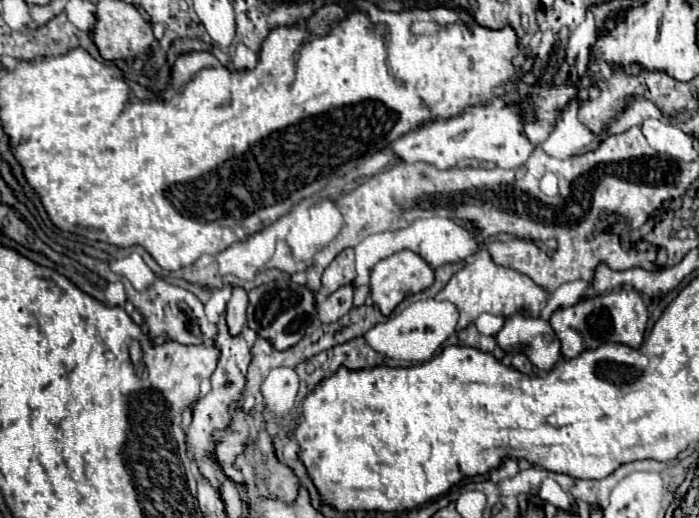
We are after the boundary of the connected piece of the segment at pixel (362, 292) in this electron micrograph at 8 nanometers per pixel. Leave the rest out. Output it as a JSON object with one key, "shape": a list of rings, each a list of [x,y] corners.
{"shape":[[[368,285],[356,288],[356,290],[354,291],[353,304],[354,307],[358,307],[364,304],[373,304],[372,299],[370,297],[370,289]]]}

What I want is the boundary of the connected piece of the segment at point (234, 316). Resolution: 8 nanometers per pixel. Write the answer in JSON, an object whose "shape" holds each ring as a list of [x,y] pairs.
{"shape":[[[240,286],[232,288],[232,298],[228,302],[228,312],[226,312],[226,320],[228,320],[228,328],[230,334],[240,334],[244,322],[246,322],[246,306],[248,306],[248,292]]]}

